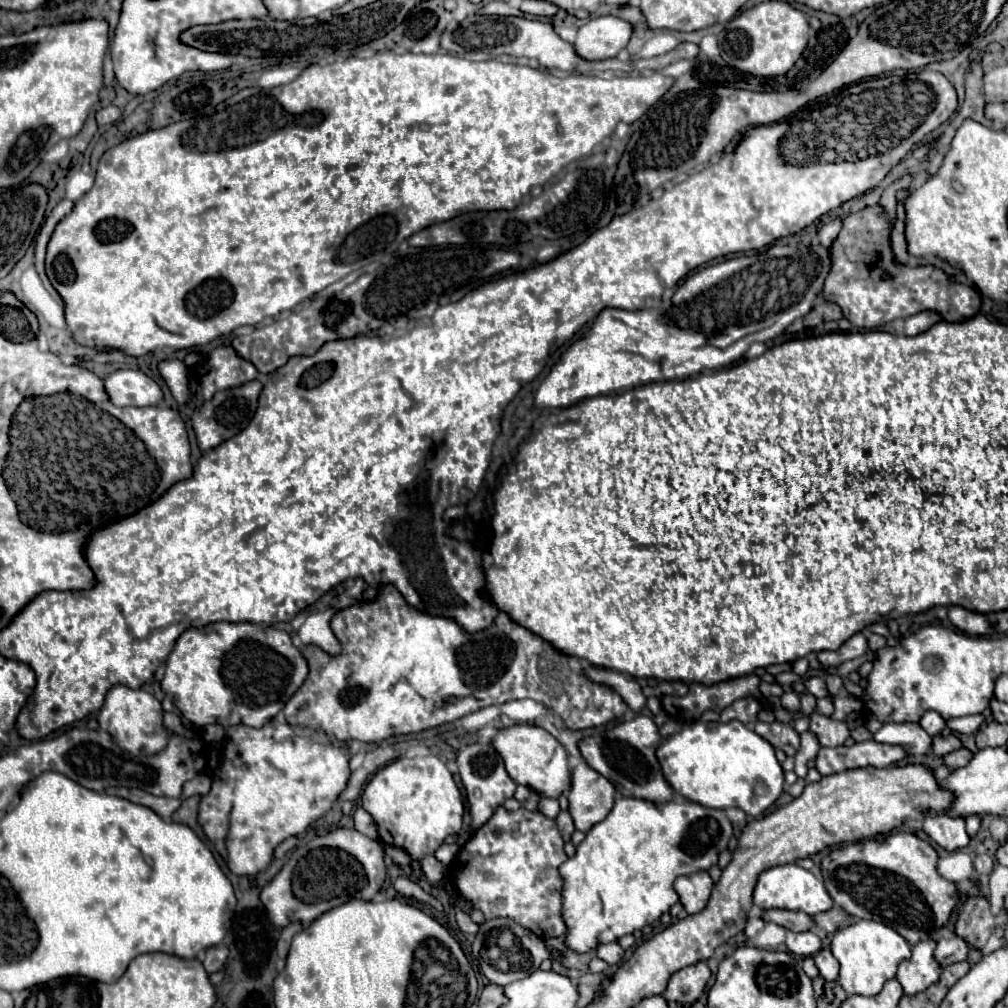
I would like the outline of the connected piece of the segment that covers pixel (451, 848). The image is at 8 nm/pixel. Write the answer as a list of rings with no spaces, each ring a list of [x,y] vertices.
[[[445,843],[445,845],[441,845],[439,849],[437,849],[437,853],[435,853],[435,857],[441,861],[441,863],[445,863],[445,865],[451,865],[453,863],[453,859],[457,857],[457,853],[459,853],[459,845],[457,843]]]

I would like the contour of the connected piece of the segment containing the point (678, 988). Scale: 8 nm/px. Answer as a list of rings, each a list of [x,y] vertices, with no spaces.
[[[699,961],[695,965],[689,965],[677,973],[671,975],[667,991],[663,993],[667,1001],[677,1003],[695,1003],[701,993],[705,991],[705,985],[711,977],[711,971],[705,961]]]

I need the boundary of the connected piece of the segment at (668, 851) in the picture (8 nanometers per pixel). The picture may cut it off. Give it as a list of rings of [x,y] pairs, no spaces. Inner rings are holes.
[[[615,795],[615,805],[609,815],[587,831],[585,839],[577,845],[575,855],[559,867],[563,881],[561,917],[567,925],[565,945],[575,953],[587,953],[597,945],[619,941],[623,935],[639,931],[647,923],[659,921],[659,917],[679,901],[673,881],[679,875],[689,875],[715,865],[731,835],[733,827],[721,809],[709,809],[683,801],[655,805],[651,801]]]

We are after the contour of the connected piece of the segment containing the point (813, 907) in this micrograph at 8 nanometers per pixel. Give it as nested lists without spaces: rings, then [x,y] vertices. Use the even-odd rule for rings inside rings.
[[[795,863],[771,867],[765,873],[761,873],[757,887],[755,887],[755,893],[753,893],[753,901],[761,911],[795,909],[795,911],[803,911],[807,915],[817,915],[817,913],[829,911],[833,907],[833,899],[829,897],[823,881],[819,877],[815,877],[811,871],[807,871]]]

